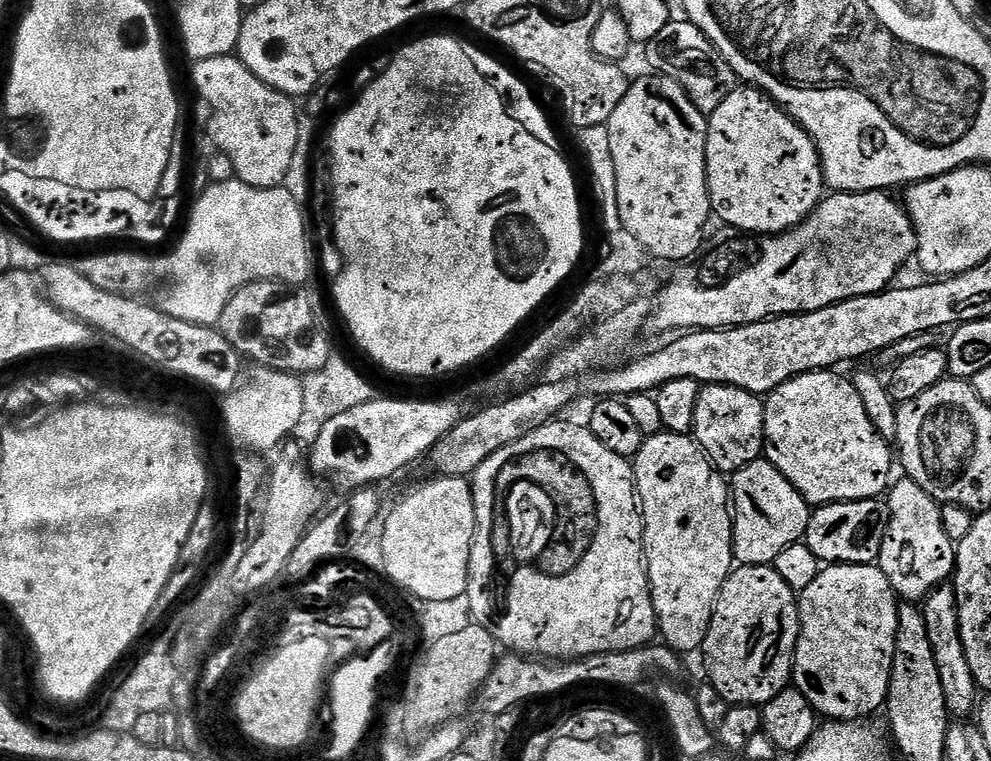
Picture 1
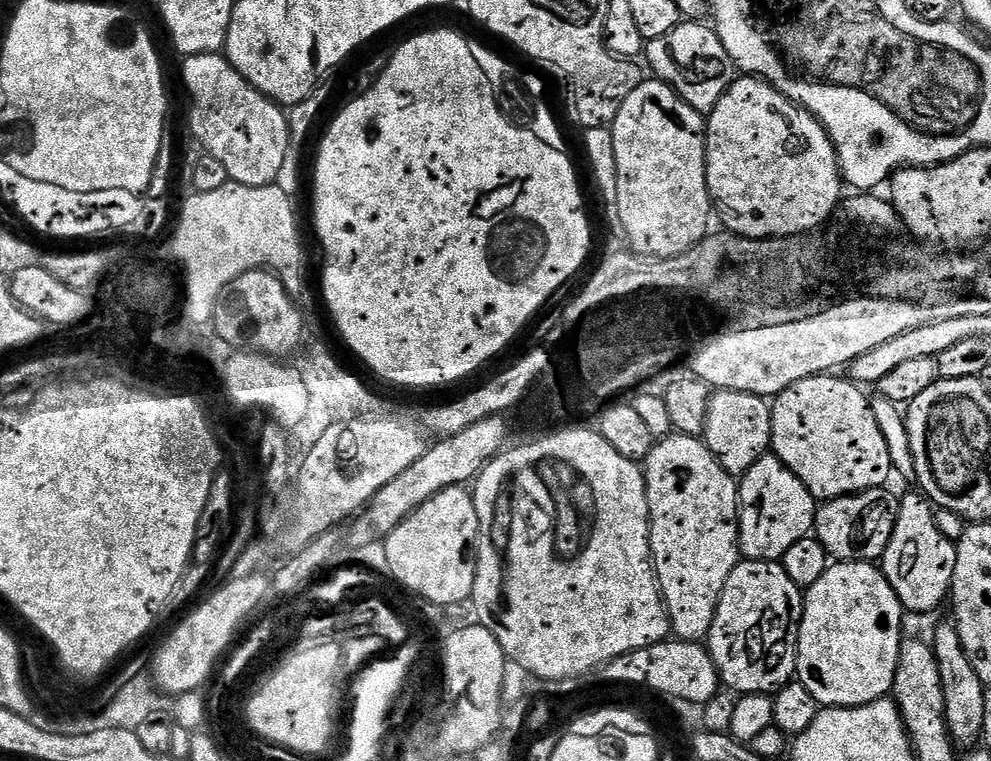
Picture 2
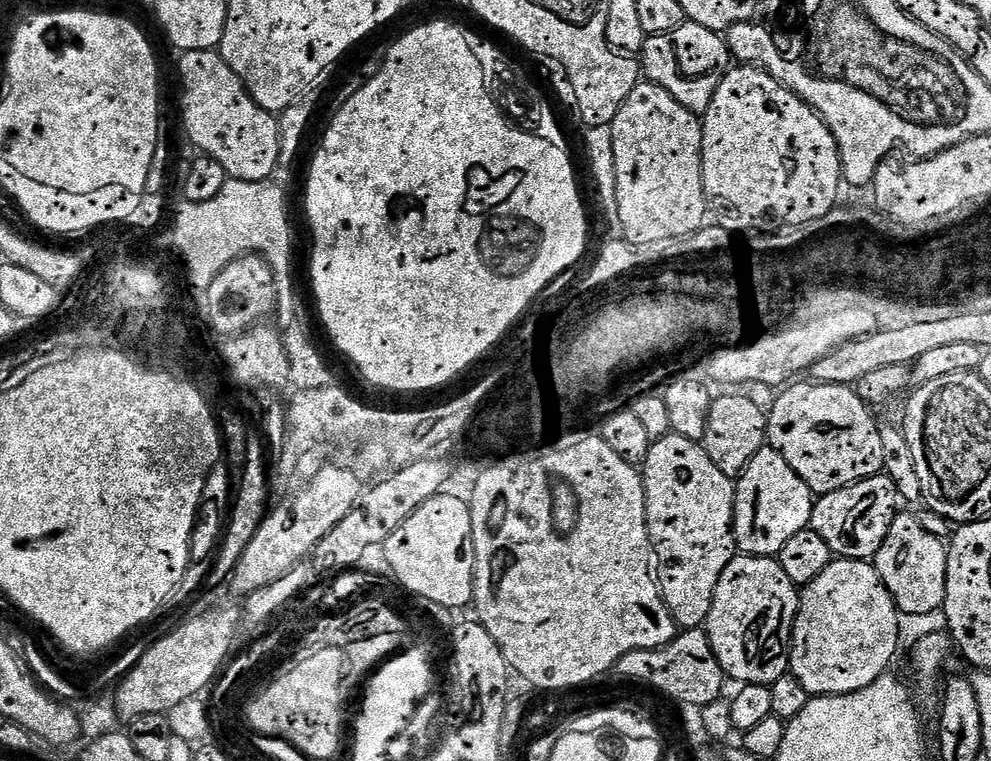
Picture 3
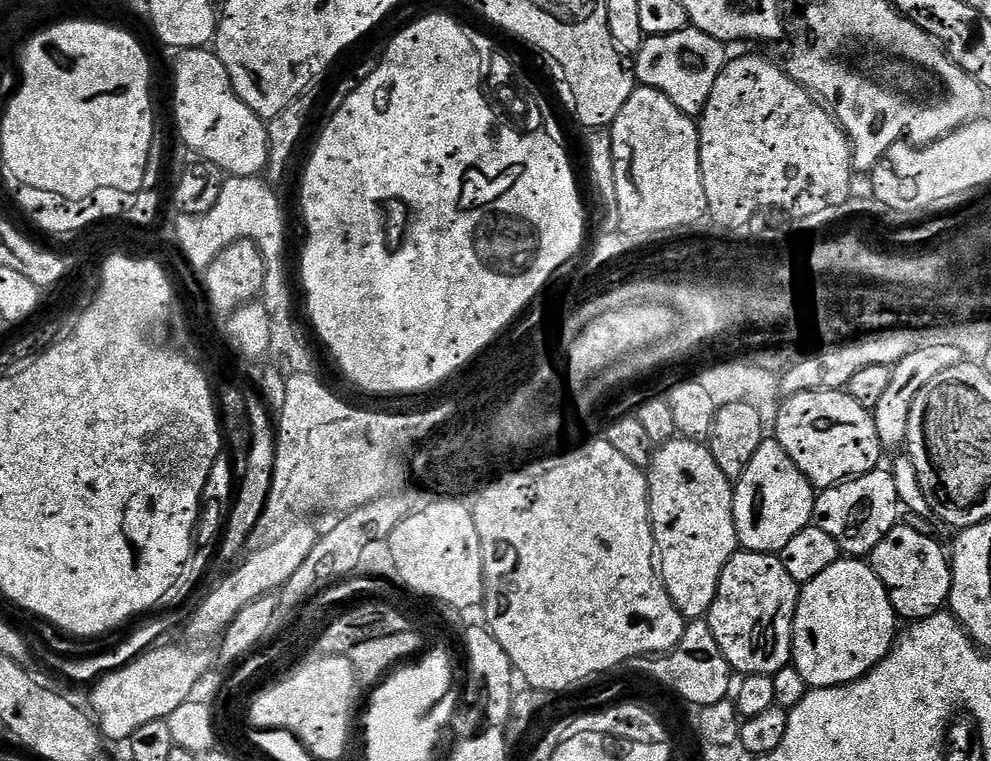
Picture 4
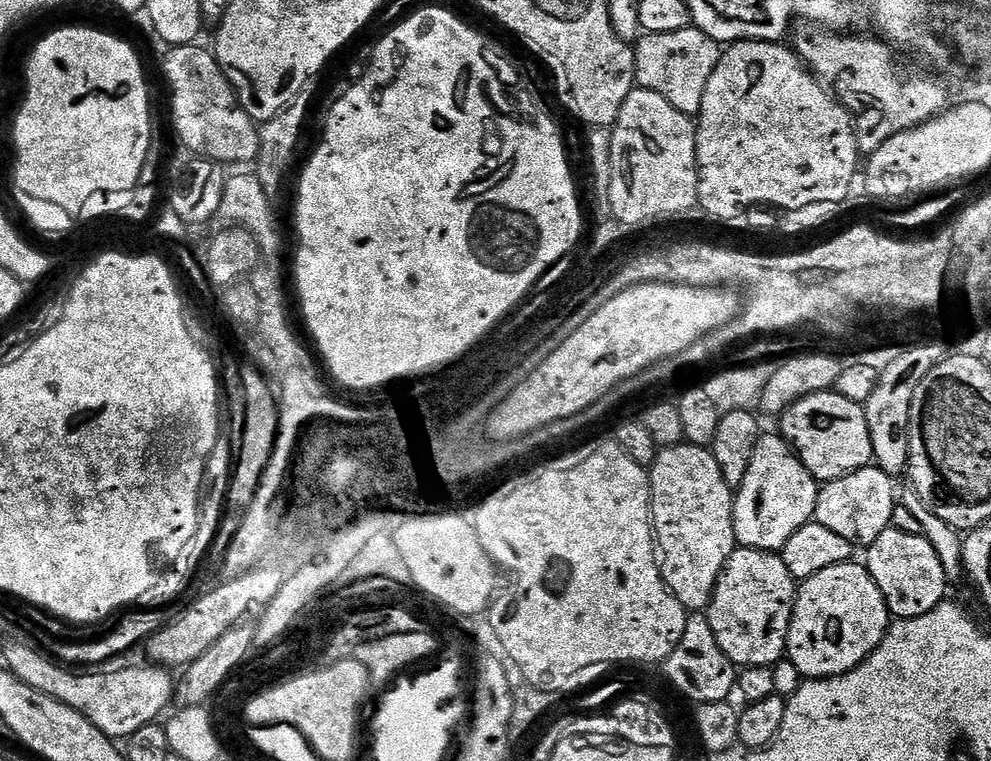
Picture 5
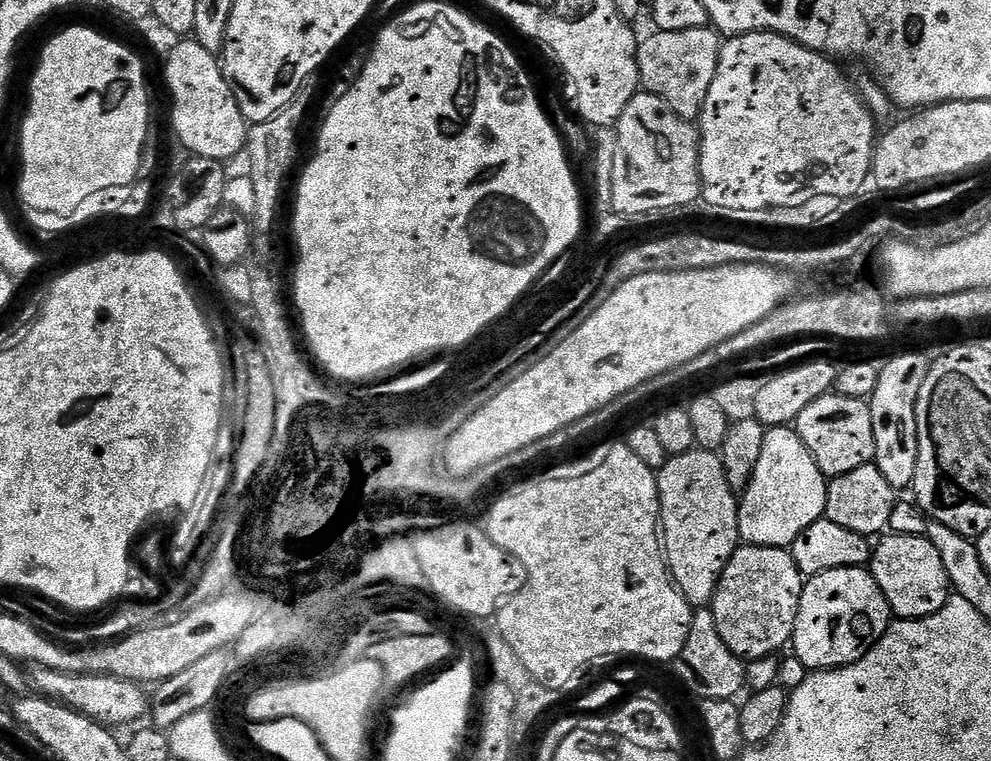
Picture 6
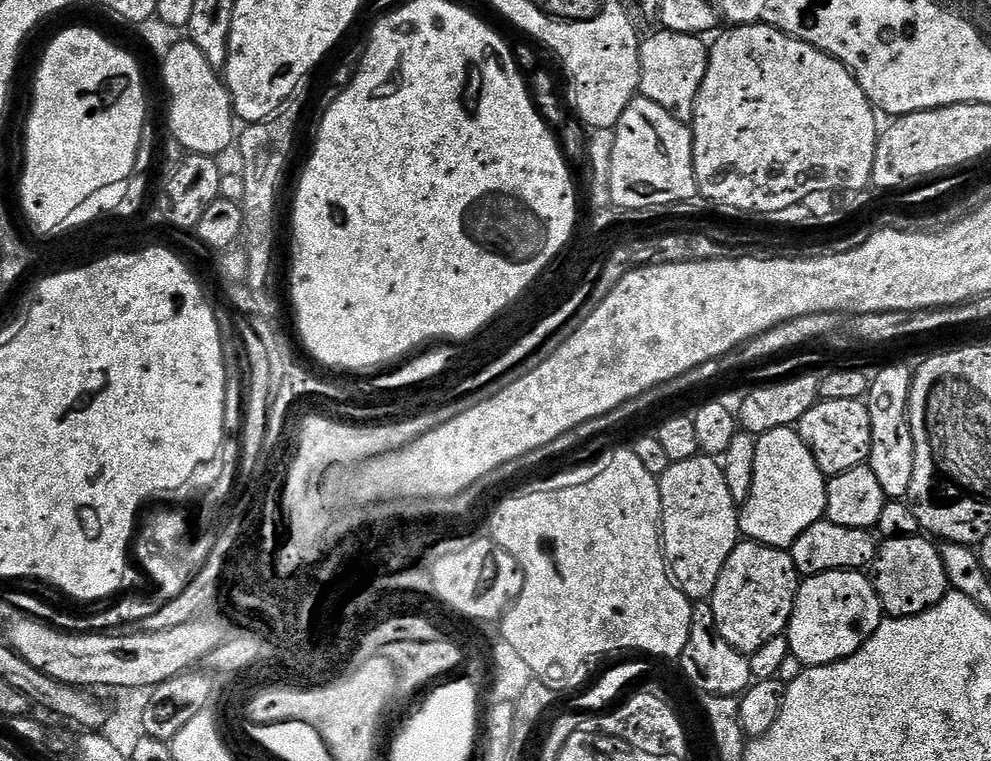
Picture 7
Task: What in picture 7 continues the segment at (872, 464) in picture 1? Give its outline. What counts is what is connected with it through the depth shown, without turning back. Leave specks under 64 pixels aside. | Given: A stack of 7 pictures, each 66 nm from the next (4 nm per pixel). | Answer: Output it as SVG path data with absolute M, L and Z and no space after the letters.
M863 399L843 400L842 402L820 400L800 419L798 431L808 449L814 454L814 458L820 469L823 470L825 477L828 478L865 463L870 454L870 414L867 403Z

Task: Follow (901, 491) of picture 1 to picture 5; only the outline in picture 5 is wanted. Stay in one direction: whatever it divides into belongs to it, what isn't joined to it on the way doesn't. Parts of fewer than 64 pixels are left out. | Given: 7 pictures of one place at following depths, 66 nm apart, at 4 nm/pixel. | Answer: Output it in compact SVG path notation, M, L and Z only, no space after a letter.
M894 527L887 528L882 530L882 534L878 534L878 538L874 538L872 544L867 545L866 552L868 552L868 560L866 559L868 573L874 578L878 590L882 590L889 613L895 619L927 618L930 610L934 610L934 606L945 603L944 591L950 588L950 583L934 546L925 536L906 534Z

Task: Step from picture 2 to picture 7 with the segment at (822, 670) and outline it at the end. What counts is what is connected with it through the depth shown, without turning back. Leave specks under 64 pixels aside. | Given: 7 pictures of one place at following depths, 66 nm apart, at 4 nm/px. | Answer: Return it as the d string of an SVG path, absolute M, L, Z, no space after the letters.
M863 571L827 572L809 576L796 592L786 639L788 651L801 666L817 668L854 654L878 630L886 613L876 587Z

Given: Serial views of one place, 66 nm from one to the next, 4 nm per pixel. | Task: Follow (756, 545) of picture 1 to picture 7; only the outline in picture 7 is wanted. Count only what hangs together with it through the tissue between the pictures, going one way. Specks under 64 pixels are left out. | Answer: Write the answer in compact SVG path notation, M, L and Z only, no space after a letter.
M795 427L770 430L758 437L754 450L754 482L750 486L750 494L739 509L740 530L749 540L757 544L769 544L772 548L791 549L792 544L810 526L826 516L826 490L828 480L812 451L800 437Z

